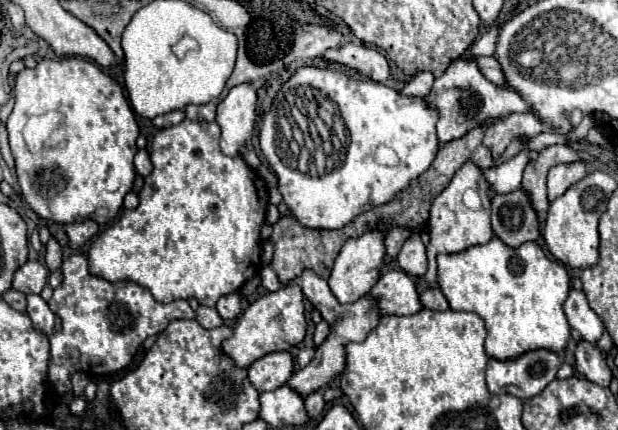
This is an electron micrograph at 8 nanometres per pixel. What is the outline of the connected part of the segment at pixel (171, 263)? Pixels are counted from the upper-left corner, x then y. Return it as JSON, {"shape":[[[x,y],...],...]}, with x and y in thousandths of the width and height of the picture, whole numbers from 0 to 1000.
{"shape":[[[304,274],[249,316],[243,349],[249,395],[233,414],[223,451],[227,474],[217,488],[197,488],[191,512],[149,558],[139,591],[146,637],[175,656],[210,651],[239,670],[256,702],[320,693],[324,707],[346,712],[356,688],[382,679],[421,633],[421,530],[434,484],[434,442],[388,363],[362,363],[353,330],[356,298],[350,284],[311,284]]]}

